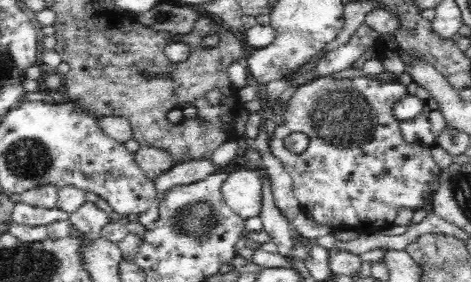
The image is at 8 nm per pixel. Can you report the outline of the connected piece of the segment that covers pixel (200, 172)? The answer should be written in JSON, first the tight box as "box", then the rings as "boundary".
{"box":[153,158,217,193],"boundary":[[[211,158],[190,160],[189,162],[177,163],[168,169],[166,174],[153,179],[157,193],[160,191],[170,191],[176,185],[192,184],[201,179],[209,177],[217,172],[216,166]]]}

